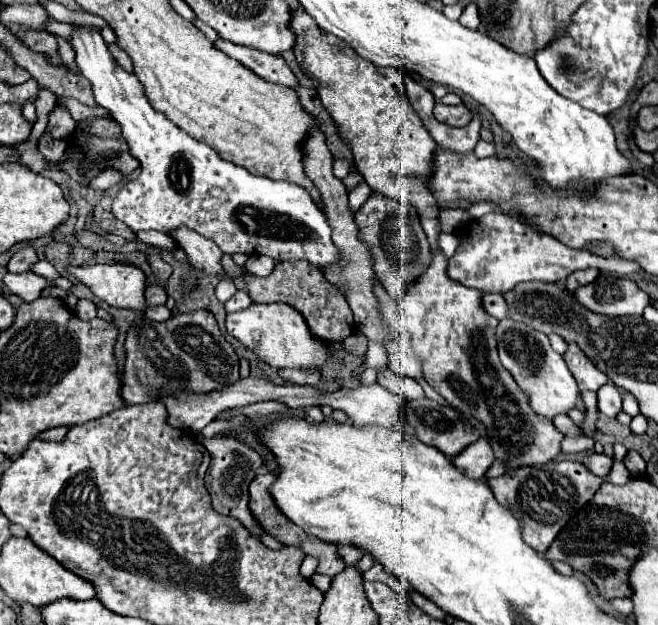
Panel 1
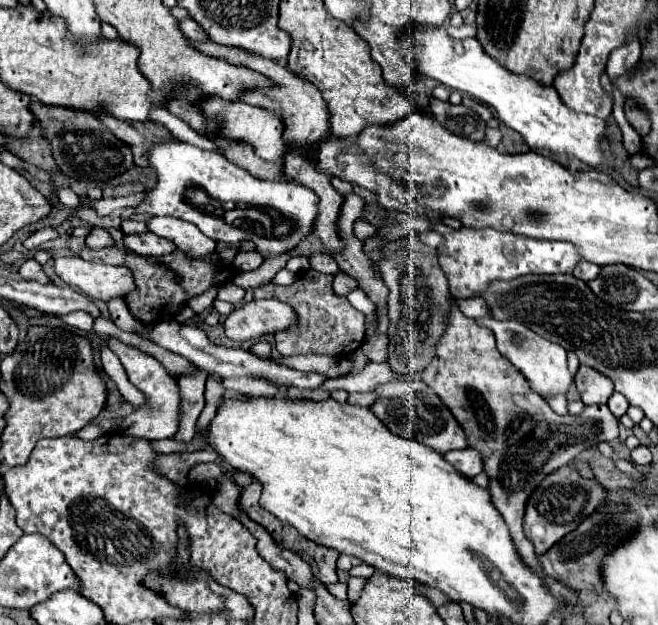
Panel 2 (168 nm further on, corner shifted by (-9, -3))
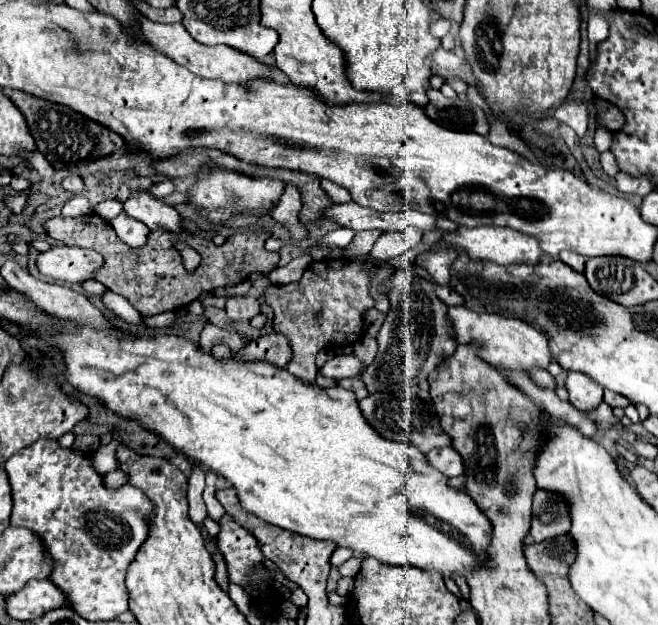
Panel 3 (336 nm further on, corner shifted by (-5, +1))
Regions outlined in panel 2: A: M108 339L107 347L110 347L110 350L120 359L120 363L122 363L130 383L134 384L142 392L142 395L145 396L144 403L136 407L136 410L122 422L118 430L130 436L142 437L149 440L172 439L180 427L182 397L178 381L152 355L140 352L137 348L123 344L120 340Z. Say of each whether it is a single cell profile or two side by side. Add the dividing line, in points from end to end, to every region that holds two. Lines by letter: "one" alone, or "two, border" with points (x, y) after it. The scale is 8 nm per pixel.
A: one

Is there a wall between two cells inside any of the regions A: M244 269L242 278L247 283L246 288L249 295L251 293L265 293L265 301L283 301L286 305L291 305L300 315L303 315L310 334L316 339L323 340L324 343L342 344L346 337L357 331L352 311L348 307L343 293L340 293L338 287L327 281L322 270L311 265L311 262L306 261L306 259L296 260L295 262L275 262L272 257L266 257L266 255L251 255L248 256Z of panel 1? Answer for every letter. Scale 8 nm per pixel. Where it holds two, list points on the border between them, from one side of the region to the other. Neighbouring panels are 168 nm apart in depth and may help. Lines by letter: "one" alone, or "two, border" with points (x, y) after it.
A: two, border (276, 262), (274, 268), (267, 276), (259, 276), (245, 270)

